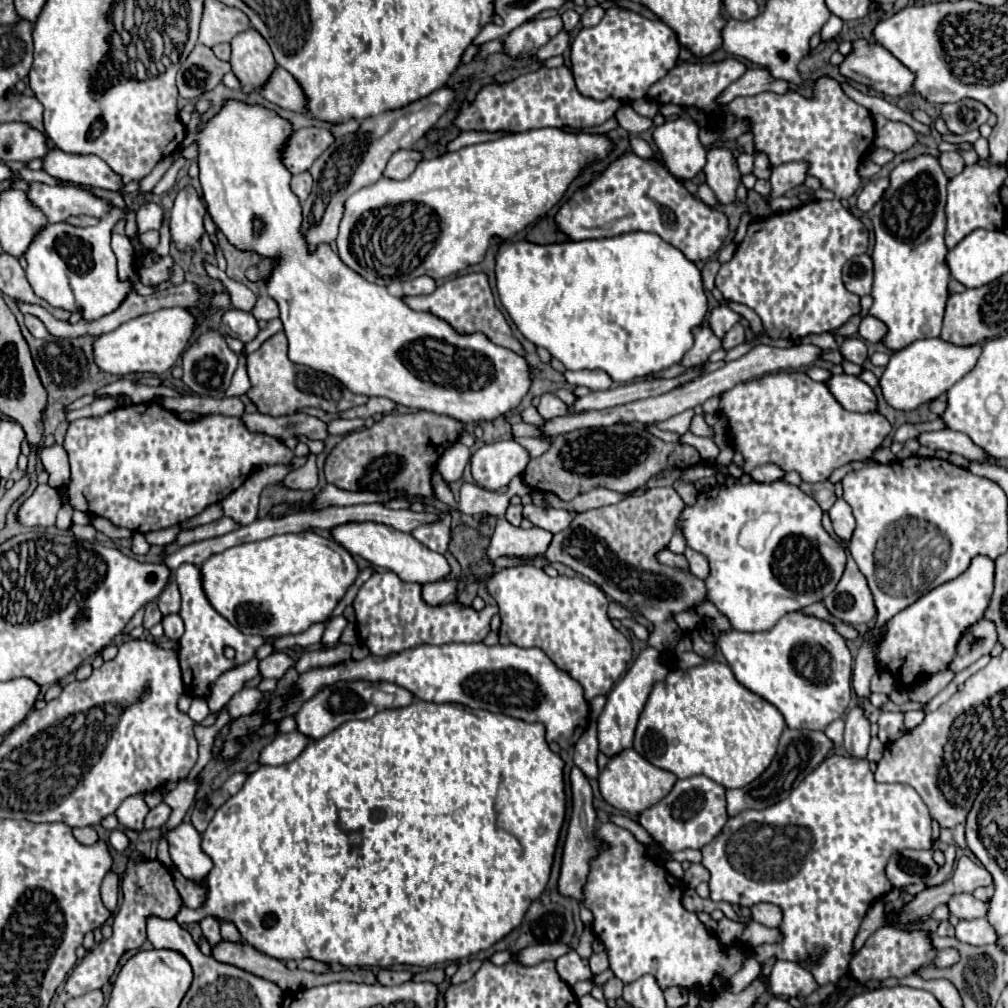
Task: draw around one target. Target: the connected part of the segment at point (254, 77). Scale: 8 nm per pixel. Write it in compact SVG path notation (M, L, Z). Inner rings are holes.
M246 29L232 39L232 71L240 79L246 93L256 91L266 83L270 73L276 69L270 45L260 37L256 29Z

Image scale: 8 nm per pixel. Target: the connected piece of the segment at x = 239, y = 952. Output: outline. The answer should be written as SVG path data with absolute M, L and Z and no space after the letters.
M222 939L220 943L216 943L216 945L212 947L212 957L214 957L216 961L220 961L220 963L236 965L236 967L240 967L240 969L252 973L252 975L258 975L258 977L262 977L262 979L274 981L274 983L278 983L284 991L288 991L288 989L300 991L302 987L304 987L304 989L312 989L312 987L316 987L316 985L328 985L328 983L334 983L334 981L352 981L352 983L366 983L366 985L378 983L378 981L376 981L376 975L374 975L370 969L344 969L344 971L340 971L340 973L334 973L334 971L328 971L328 973L310 973L310 971L302 971L302 969L294 969L294 971L292 971L292 969L288 969L282 961L272 959L272 957L268 957L268 955L256 951L252 945L248 945L248 943L244 943L244 941L242 941L242 943L232 943L232 941L224 941L224 939Z

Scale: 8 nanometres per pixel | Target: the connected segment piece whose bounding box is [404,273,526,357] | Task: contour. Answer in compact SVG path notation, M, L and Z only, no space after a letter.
M470 273L462 277L454 277L446 283L442 283L434 293L430 295L418 295L418 297L406 297L404 303L414 309L414 311L430 311L432 315L444 319L454 331L462 335L472 335L472 333L484 333L494 345L512 349L514 353L526 357L526 351L522 343L512 335L512 329L500 309L494 303L494 295L488 283L486 273Z

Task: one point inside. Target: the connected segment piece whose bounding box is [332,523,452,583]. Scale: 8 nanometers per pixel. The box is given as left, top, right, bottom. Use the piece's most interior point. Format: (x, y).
(383, 546)

